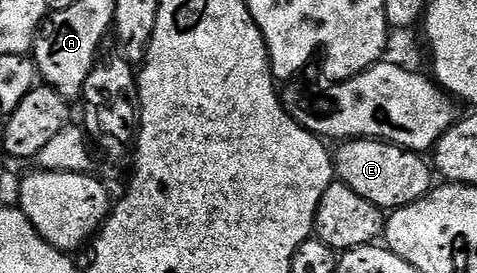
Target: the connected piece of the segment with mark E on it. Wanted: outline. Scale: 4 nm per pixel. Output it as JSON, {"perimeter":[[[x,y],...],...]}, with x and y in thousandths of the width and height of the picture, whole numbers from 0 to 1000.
{"perimeter":[[[740,505],[713,535],[698,579],[709,663],[805,777],[866,747],[908,692],[908,608],[885,560],[790,505]]]}

